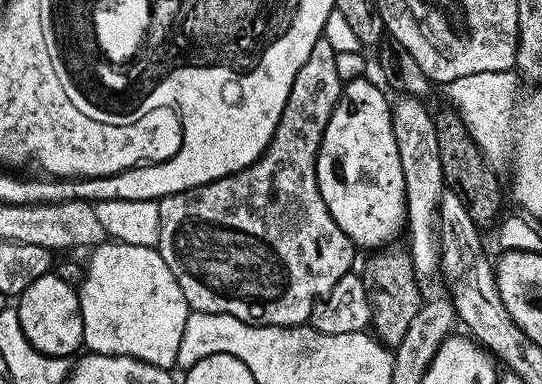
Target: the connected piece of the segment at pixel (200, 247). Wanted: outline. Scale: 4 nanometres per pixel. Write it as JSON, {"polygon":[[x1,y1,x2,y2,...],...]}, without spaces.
{"polygon":[[321,37,310,49,310,57,302,64,302,69,294,77,294,85,290,85,290,97,286,97,286,109,282,109,282,117,276,126,274,137,268,143,263,155,256,162,247,167,245,171,239,171,233,175,227,175,221,179,210,181,206,185,191,187,178,193,170,193,158,201,159,205,159,241,157,251,170,265,170,271,186,297,189,308,202,313,222,313,234,317,254,326,280,326,297,327,307,324,311,317,311,310,316,302,330,294,331,289,338,283,342,275,351,272,353,268,356,246,352,239,346,237,346,233,330,217,326,205,322,201,322,193,318,189,318,177,316,176,316,162,318,161,318,149,322,145,322,133,326,133,326,121,330,121,330,113,334,113,334,105,338,105,342,90,342,78,340,79,340,63,334,46]]}

